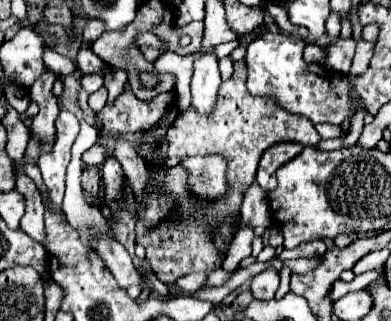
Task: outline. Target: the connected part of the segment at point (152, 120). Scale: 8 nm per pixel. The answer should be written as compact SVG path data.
M126 88L120 98L110 106L106 104L96 118L102 122L110 134L142 134L158 124L166 108L174 102L174 92L160 94L152 102L138 100L130 88Z

